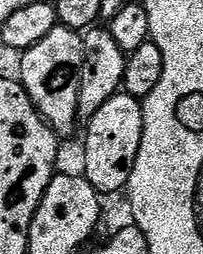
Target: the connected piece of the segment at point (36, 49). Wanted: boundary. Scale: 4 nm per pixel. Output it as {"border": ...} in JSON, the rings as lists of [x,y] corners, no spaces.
{"border":[[[62,25],[51,29],[51,33],[47,33],[47,37],[43,37],[43,41],[39,41],[39,45],[31,45],[31,49],[27,49],[20,56],[21,75],[19,74],[19,82],[25,88],[25,92],[31,97],[31,101],[35,105],[37,112],[45,118],[45,124],[58,137],[75,134],[77,126],[79,126],[77,110],[79,109],[79,89],[81,88],[81,70],[83,69],[84,56],[84,34]]]}

